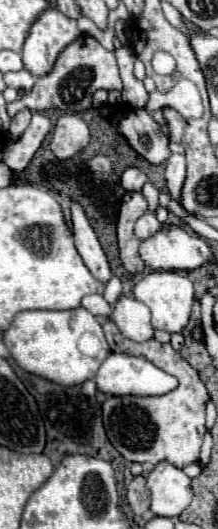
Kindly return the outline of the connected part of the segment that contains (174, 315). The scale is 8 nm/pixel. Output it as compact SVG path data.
M153 271L153 273L145 275L135 285L133 295L137 301L145 303L151 309L153 329L163 329L167 333L179 333L185 329L191 315L193 301L195 301L193 283L189 281L189 277L185 273L177 273L177 271Z

